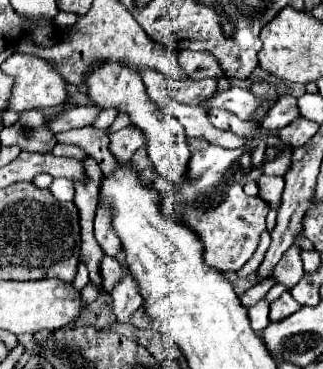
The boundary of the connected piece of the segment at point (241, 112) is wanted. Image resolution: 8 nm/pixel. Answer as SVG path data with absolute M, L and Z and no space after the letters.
M231 87L215 97L211 97L205 107L219 107L219 109L227 109L231 113L235 113L239 119L243 121L253 121L257 109L265 103L263 97L253 95L249 89L241 89L241 87Z

